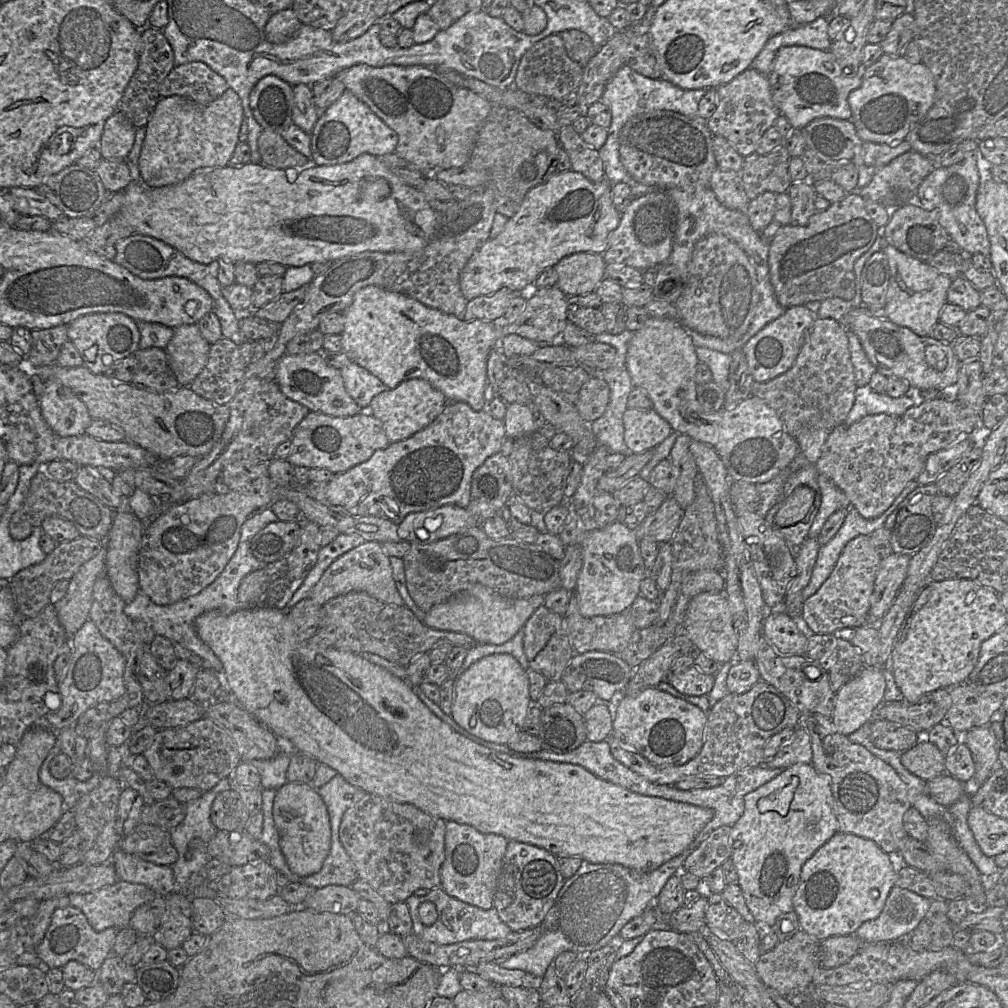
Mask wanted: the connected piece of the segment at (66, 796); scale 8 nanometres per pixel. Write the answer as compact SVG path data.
M57 739L56 745L49 752L40 768L39 779L42 784L62 796L64 811L73 810L81 797L88 794L99 785L101 776L99 773L95 772L94 775L86 781L79 781L73 776L64 779L54 778L50 773L50 763L59 753L61 753L61 749Z

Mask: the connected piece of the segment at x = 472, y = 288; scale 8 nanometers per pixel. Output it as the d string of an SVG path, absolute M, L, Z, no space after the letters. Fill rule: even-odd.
M573 170L557 172L546 183L530 189L520 209L508 220L503 231L495 238L489 238L470 258L460 275L462 294L470 301L506 287L526 298L536 291L534 283L537 277L562 258L578 252L602 254L607 248L608 235L618 227L620 218L621 213L613 205L612 185L606 178L593 182Z

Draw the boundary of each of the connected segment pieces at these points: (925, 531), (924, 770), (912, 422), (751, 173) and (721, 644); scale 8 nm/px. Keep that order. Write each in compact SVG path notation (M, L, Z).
M935 483L919 486L887 517L883 527L891 532L893 553L912 556L930 542L938 527L932 511L932 501L937 495Z
M925 737L908 751L901 753L901 762L907 770L928 781L944 774L945 756Z
M955 397L926 400L903 415L869 415L852 425L835 427L823 445L815 467L820 475L830 478L844 492L850 506L864 518L877 518L893 504L908 483L919 477L931 454L968 439L969 434L979 425L982 425L981 413L965 406Z
M785 146L767 155L754 153L744 158L740 177L750 201L765 192L787 193L793 183L789 174L790 159Z
M702 592L693 597L686 611L683 633L694 644L696 653L703 652L707 657L720 664L729 661L739 662L736 659L737 636L725 592Z

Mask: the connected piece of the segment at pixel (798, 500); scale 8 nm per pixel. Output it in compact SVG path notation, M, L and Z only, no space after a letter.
M798 486L785 498L785 503L776 515L776 524L788 527L802 521L811 509L816 492L807 486Z

